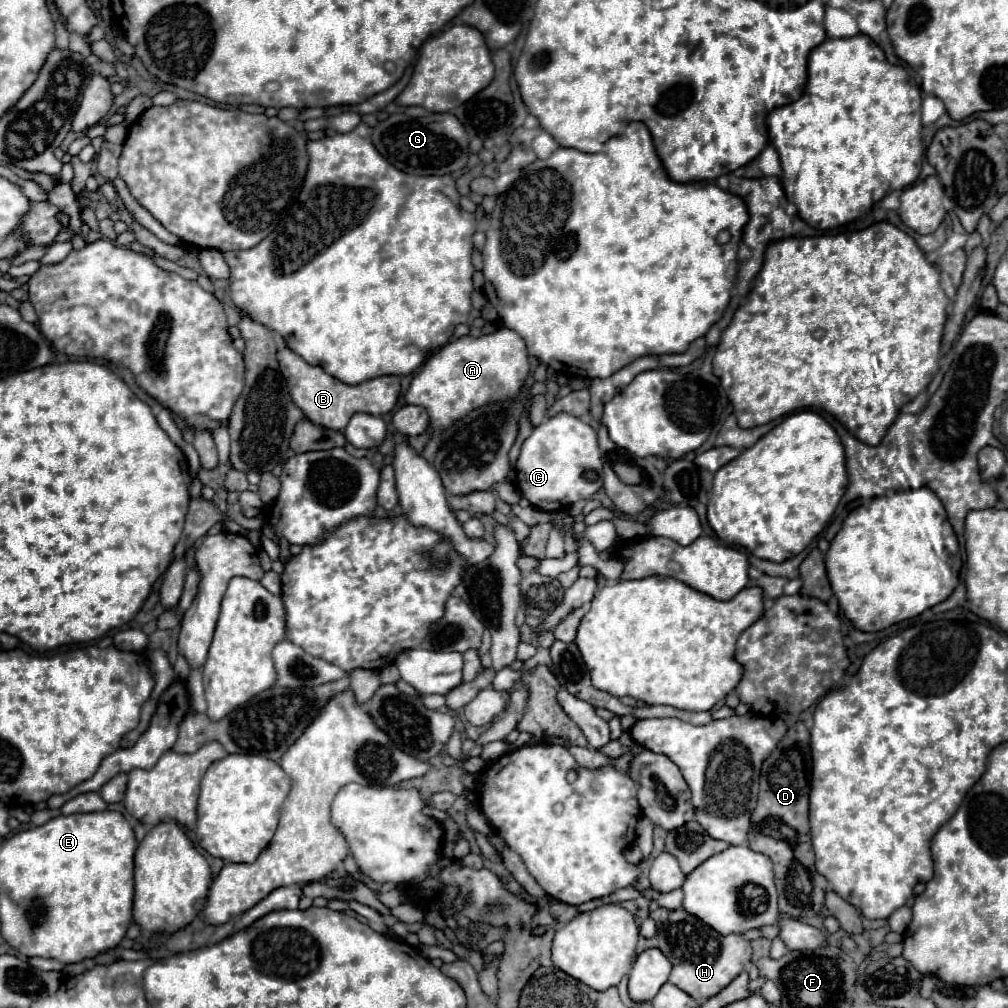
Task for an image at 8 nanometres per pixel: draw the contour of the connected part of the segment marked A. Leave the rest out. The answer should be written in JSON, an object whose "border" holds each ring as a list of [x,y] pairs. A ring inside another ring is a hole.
{"border":[[[500,328],[492,334],[472,338],[462,336],[440,348],[422,370],[414,376],[406,402],[416,402],[424,406],[430,414],[430,424],[440,432],[452,422],[460,420],[468,410],[484,406],[484,402],[496,402],[514,398],[520,392],[524,378],[528,376],[528,352],[524,340],[508,328]]]}

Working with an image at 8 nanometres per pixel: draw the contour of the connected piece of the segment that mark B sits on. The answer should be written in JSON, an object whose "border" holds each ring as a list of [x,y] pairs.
{"border":[[[282,346],[276,352],[276,358],[278,358],[280,372],[286,380],[286,386],[290,390],[290,396],[296,402],[296,406],[304,412],[304,416],[308,420],[312,420],[320,426],[328,426],[332,430],[346,428],[348,420],[356,412],[366,412],[366,414],[374,414],[374,416],[382,416],[382,414],[390,412],[398,400],[396,394],[400,394],[398,376],[378,376],[378,378],[366,380],[362,384],[350,386],[350,384],[344,384],[344,382],[336,380],[334,376],[326,374],[320,366],[308,364],[304,358],[294,354],[286,346]]]}

